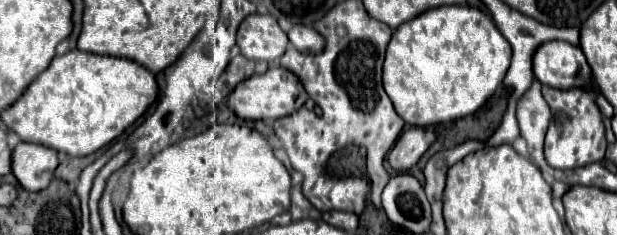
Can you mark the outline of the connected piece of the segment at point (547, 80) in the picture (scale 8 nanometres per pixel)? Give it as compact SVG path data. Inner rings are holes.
M562 40L540 44L532 56L532 68L542 84L560 90L586 86L590 82L590 66L584 52L580 46Z

